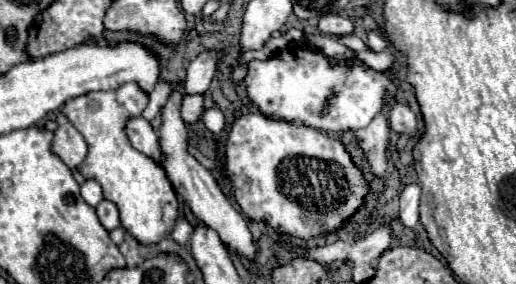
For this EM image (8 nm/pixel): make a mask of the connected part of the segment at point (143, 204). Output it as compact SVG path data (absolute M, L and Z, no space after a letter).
M130 82L118 90L88 92L72 98L64 104L62 112L70 118L88 144L88 156L84 164L80 164L78 172L86 180L92 178L100 182L104 198L118 206L122 228L126 228L136 242L152 246L172 232L174 222L178 220L178 198L164 168L142 152L136 152L124 132L126 120L140 116L146 104L148 96L138 88L138 84Z

